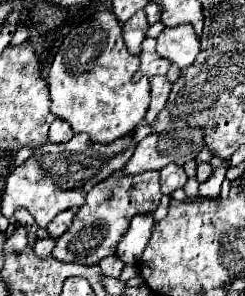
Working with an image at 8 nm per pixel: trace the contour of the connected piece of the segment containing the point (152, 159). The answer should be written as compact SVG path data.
M182 129L168 135L148 135L142 139L134 155L128 163L120 169L122 175L140 175L146 171L158 171L168 163L184 165L186 161L194 159L196 153L204 147L198 129Z

